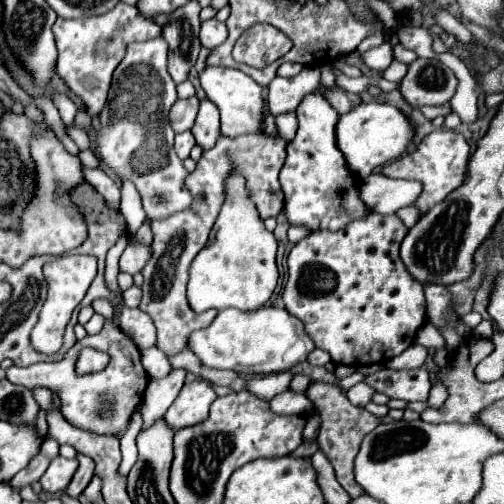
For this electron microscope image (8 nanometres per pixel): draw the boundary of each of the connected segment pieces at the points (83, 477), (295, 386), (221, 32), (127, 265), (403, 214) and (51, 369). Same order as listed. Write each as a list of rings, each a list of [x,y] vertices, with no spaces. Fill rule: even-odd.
[[[78,453],[78,463],[80,463],[80,467],[78,467],[76,475],[72,477],[72,483],[70,483],[68,489],[66,489],[66,495],[72,497],[72,499],[78,499],[78,497],[80,497],[80,493],[88,487],[90,479],[92,479],[92,475],[94,475],[94,463],[92,463],[90,457]]]
[[[296,374],[289,386],[289,389],[296,392],[305,392],[313,380],[303,374]]]
[[[208,19],[202,23],[202,29],[200,29],[200,41],[206,49],[214,49],[218,45],[222,45],[228,37],[228,31],[226,31],[226,25],[220,23],[218,19]]]
[[[128,245],[120,257],[120,271],[136,275],[142,271],[144,263],[148,261],[150,245]]]
[[[406,207],[406,209],[400,209],[398,213],[396,213],[396,217],[400,219],[400,221],[404,221],[406,223],[406,227],[410,229],[412,225],[416,225],[416,221],[418,221],[418,215],[416,215],[416,207]]]
[[[96,299],[92,303],[94,311],[106,317],[106,325],[98,335],[86,337],[82,341],[78,341],[62,361],[54,361],[54,363],[34,363],[26,369],[20,367],[10,367],[6,371],[8,381],[24,385],[30,389],[30,377],[34,377],[34,387],[46,387],[52,393],[58,395],[60,399],[60,409],[62,415],[66,417],[68,423],[76,425],[76,427],[84,427],[88,431],[96,431],[96,433],[108,433],[108,431],[120,431],[120,435],[128,429],[132,411],[138,407],[138,403],[144,397],[144,389],[148,385],[148,375],[140,363],[140,351],[138,347],[132,343],[132,339],[128,335],[124,335],[122,329],[112,325],[112,315],[114,315],[114,307],[108,299]],[[84,347],[92,347],[98,349],[102,353],[110,355],[110,363],[106,365],[106,369],[98,371],[98,373],[88,373],[88,375],[78,375],[76,373],[76,359],[80,355],[80,351]]]

